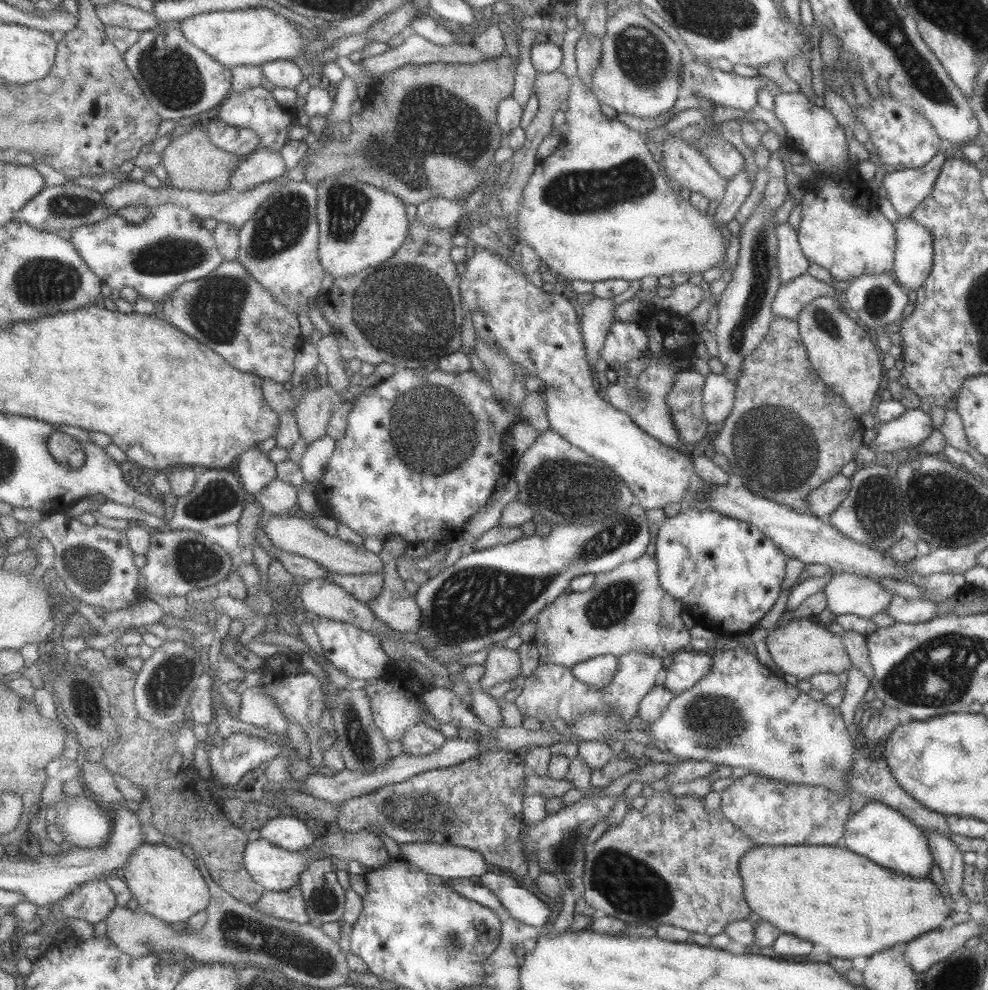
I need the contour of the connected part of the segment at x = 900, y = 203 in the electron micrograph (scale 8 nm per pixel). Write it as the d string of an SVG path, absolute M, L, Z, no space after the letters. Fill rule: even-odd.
M940 149L921 169L897 168L891 174L884 174L882 185L887 193L885 198L895 209L898 218L909 217L929 197L946 157L944 150Z

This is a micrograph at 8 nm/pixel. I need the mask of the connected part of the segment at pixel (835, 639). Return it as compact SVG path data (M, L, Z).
M795 618L778 627L766 636L765 645L779 675L788 674L799 681L809 681L816 673L839 674L850 668L850 661L842 644L842 637L821 626L816 620Z

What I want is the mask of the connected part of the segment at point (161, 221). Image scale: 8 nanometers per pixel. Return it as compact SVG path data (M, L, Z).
M172 203L153 207L151 217L142 224L115 216L72 232L70 242L107 286L118 291L129 286L137 290L139 298L160 303L181 284L205 278L225 262L213 231L201 226L201 217Z

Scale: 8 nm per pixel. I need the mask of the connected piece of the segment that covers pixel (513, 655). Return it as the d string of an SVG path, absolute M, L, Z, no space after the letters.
M496 646L490 651L486 661L486 673L480 678L478 688L487 690L495 684L511 681L522 681L521 658L517 650Z

